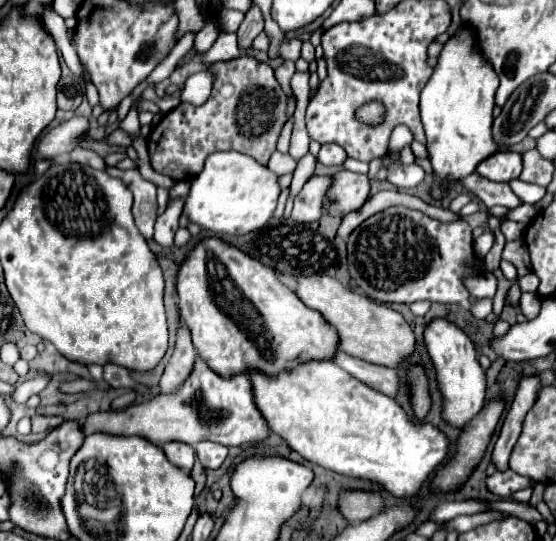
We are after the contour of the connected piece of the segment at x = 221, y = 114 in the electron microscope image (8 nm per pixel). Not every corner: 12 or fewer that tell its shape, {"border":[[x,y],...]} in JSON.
{"border":[[212,63],[200,107],[148,137],[152,169],[182,181],[214,151],[266,165],[286,123],[268,63]]}

